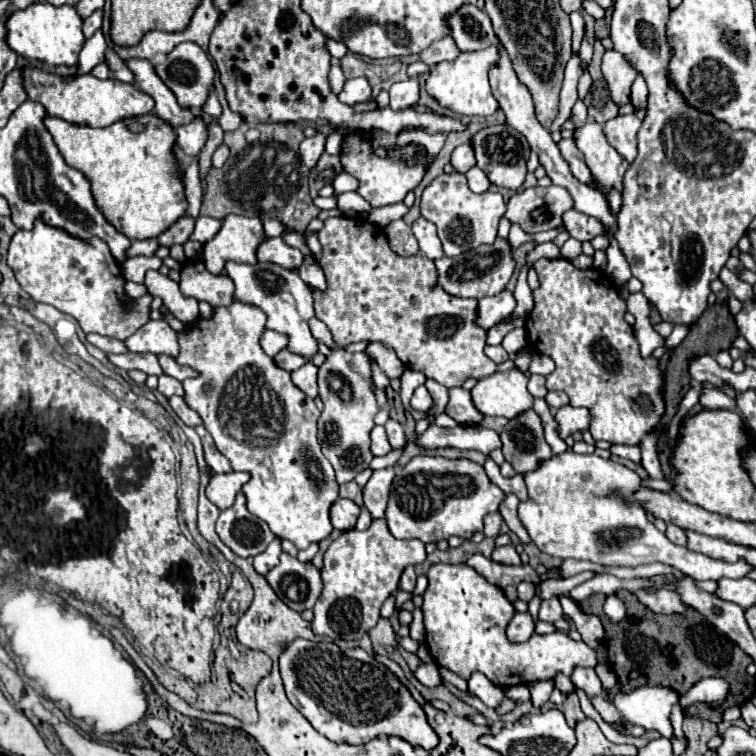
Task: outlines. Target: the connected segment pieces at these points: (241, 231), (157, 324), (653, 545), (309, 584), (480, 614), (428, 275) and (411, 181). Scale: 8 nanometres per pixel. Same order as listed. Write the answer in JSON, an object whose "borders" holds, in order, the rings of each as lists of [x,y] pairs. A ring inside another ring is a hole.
{"borders":[[[[229,214],[221,222],[221,230],[203,244],[203,260],[209,272],[221,274],[227,260],[255,264],[255,248],[265,240],[261,220]]],[[[149,320],[135,334],[123,340],[129,352],[151,352],[177,356],[177,332],[165,320]]],[[[571,450],[551,456],[549,460],[545,460],[537,470],[527,472],[525,474],[525,484],[527,484],[527,492],[529,498],[525,502],[519,504],[519,520],[523,522],[523,526],[527,528],[531,542],[541,550],[547,552],[551,556],[557,558],[573,558],[573,560],[589,560],[595,564],[603,564],[603,566],[625,566],[625,568],[637,568],[643,564],[667,564],[677,568],[679,572],[695,578],[695,580],[719,580],[719,578],[743,578],[751,566],[743,560],[729,564],[723,560],[713,560],[705,554],[697,554],[691,552],[685,546],[677,546],[673,544],[665,534],[661,534],[649,520],[645,510],[631,500],[631,494],[641,486],[639,484],[641,478],[637,476],[637,472],[629,470],[627,466],[613,462],[613,460],[603,460],[597,454],[575,454]],[[621,484],[625,484],[625,496],[631,500],[631,504],[625,504],[621,498],[607,498],[609,490],[617,490],[623,488]]],[[[281,554],[281,562],[267,572],[265,580],[275,594],[295,612],[313,608],[323,590],[319,570],[311,562],[299,562],[289,554]]],[[[433,564],[427,576],[417,578],[413,594],[423,594],[421,610],[425,616],[425,644],[433,660],[439,666],[453,670],[461,678],[469,678],[473,672],[481,672],[493,684],[505,688],[547,680],[557,672],[569,676],[575,666],[593,668],[597,664],[595,650],[585,642],[573,642],[565,632],[547,635],[534,633],[526,642],[509,642],[505,628],[515,614],[513,604],[505,598],[501,588],[487,582],[467,564]]],[[[331,216],[325,220],[325,226],[319,232],[319,242],[323,252],[319,256],[319,264],[327,278],[327,288],[315,290],[309,286],[315,298],[315,316],[327,324],[333,334],[333,340],[339,346],[347,346],[351,342],[371,342],[379,340],[391,346],[397,352],[397,358],[409,368],[423,372],[425,378],[433,378],[435,382],[453,388],[463,386],[467,378],[485,378],[497,370],[497,364],[485,356],[483,346],[487,332],[475,326],[475,304],[471,298],[455,298],[437,284],[435,264],[425,256],[397,256],[385,238],[385,230],[375,226],[363,218],[347,218],[347,216]]],[[[353,134],[353,136],[347,136],[345,142],[343,142],[343,150],[341,150],[341,164],[343,164],[343,170],[353,174],[357,180],[359,180],[359,194],[373,206],[387,206],[387,204],[395,204],[395,202],[401,202],[405,198],[405,194],[409,190],[413,190],[421,178],[425,176],[425,158],[421,158],[421,162],[415,166],[415,168],[407,168],[403,158],[413,152],[413,148],[407,148],[399,154],[391,154],[389,158],[379,158],[371,152],[371,146],[369,146],[369,134]]]]}

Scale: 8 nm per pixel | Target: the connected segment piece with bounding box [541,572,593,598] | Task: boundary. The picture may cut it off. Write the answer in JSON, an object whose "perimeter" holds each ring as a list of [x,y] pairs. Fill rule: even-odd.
{"perimeter":[[[581,572],[573,578],[547,578],[541,582],[541,598],[553,598],[553,596],[567,594],[569,590],[573,590],[575,586],[579,586],[581,582],[589,578],[593,578],[591,572]]]}

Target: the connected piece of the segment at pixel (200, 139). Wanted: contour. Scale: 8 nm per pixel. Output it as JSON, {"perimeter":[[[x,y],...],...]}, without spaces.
{"perimeter":[[[199,116],[191,124],[177,128],[177,144],[189,158],[201,152],[205,140],[207,140],[207,126]]]}

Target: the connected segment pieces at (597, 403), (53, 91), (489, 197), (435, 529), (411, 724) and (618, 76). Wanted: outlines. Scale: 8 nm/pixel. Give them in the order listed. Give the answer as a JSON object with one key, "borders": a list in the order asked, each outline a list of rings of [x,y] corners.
{"borders":[[[[541,258],[533,264],[539,274],[539,288],[533,290],[535,306],[525,318],[527,344],[539,354],[553,358],[555,370],[547,376],[547,390],[563,390],[571,398],[571,406],[587,408],[591,422],[589,432],[595,440],[607,440],[609,444],[639,444],[641,436],[651,432],[663,414],[661,386],[655,358],[643,360],[639,344],[633,336],[631,324],[625,322],[625,300],[617,296],[617,288],[609,276],[597,268],[579,270],[567,258]]],[[[25,64],[21,68],[21,74],[23,74],[23,88],[25,88],[29,100],[43,104],[47,114],[73,122],[73,124],[103,128],[121,118],[147,114],[153,110],[153,104],[155,104],[153,98],[149,94],[141,92],[135,84],[125,84],[125,82],[119,82],[117,78],[99,80],[93,74],[59,76],[59,74],[47,72],[39,66],[29,66],[29,64]]],[[[441,174],[421,194],[421,216],[437,226],[445,256],[459,256],[481,244],[493,244],[497,224],[505,212],[505,200],[497,192],[475,194],[469,190],[463,174]]],[[[415,456],[409,464],[397,470],[397,476],[391,486],[389,506],[385,512],[387,526],[395,538],[419,538],[423,544],[447,540],[459,536],[463,540],[471,538],[473,532],[483,532],[483,518],[489,512],[497,512],[499,504],[505,500],[505,492],[495,486],[481,464],[471,460],[449,460],[441,456]]],[[[295,638],[279,654],[285,694],[311,726],[333,742],[363,744],[377,736],[397,736],[413,746],[435,748],[439,738],[409,690],[363,648],[343,650],[333,642]]],[[[607,50],[603,56],[603,76],[611,88],[611,96],[615,96],[617,104],[627,104],[631,94],[631,84],[637,76],[635,66],[627,60],[625,54],[617,50]]]]}

